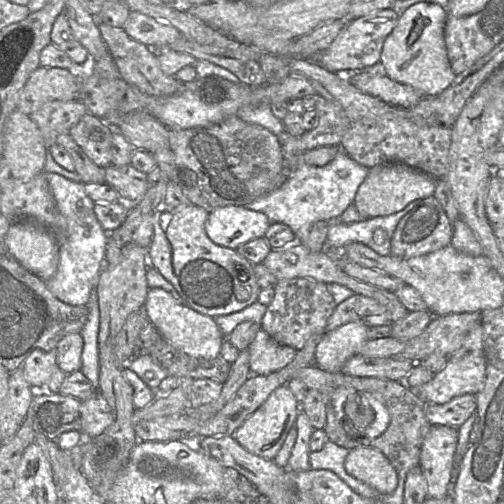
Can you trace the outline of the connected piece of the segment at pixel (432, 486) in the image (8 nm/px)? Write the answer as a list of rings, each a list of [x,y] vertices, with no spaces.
[[[432,425],[420,451],[419,466],[427,481],[427,496],[443,498],[452,495],[451,475],[457,449],[458,429]]]

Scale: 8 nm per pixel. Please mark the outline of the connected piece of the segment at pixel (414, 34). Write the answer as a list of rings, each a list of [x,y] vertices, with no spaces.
[[[426,2],[409,7],[399,16],[381,54],[381,63],[389,78],[411,86],[424,97],[439,95],[453,84],[456,75],[448,59],[444,37],[447,16],[445,8]]]

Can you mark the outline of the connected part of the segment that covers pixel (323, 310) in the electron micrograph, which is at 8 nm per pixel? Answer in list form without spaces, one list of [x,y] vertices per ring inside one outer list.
[[[293,278],[278,281],[274,298],[267,306],[261,326],[277,342],[296,351],[302,349],[314,335],[320,334],[332,316],[336,303],[327,284],[311,278]]]

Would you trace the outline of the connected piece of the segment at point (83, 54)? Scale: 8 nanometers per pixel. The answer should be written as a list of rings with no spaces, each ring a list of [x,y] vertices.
[[[59,14],[51,30],[51,43],[65,52],[77,67],[89,63],[89,53],[85,47],[75,39],[69,22],[64,14]]]

